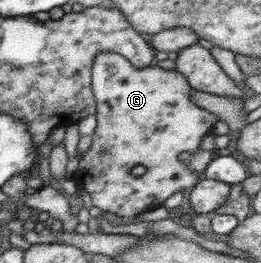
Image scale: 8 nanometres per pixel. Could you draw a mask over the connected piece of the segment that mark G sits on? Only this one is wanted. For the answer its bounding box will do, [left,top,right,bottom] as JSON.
[71,52,216,217]

